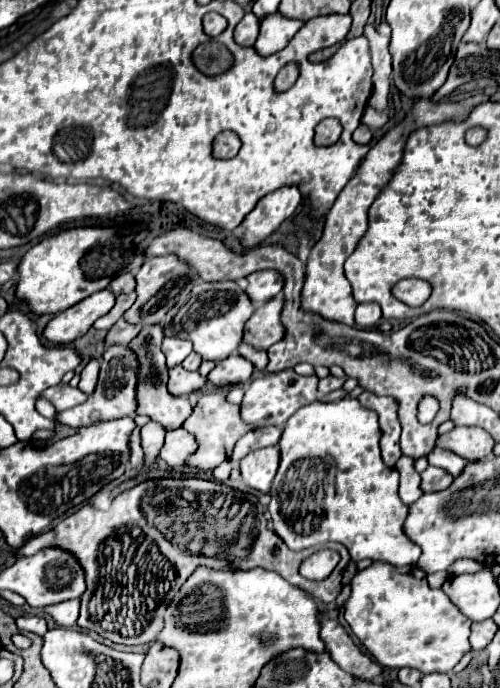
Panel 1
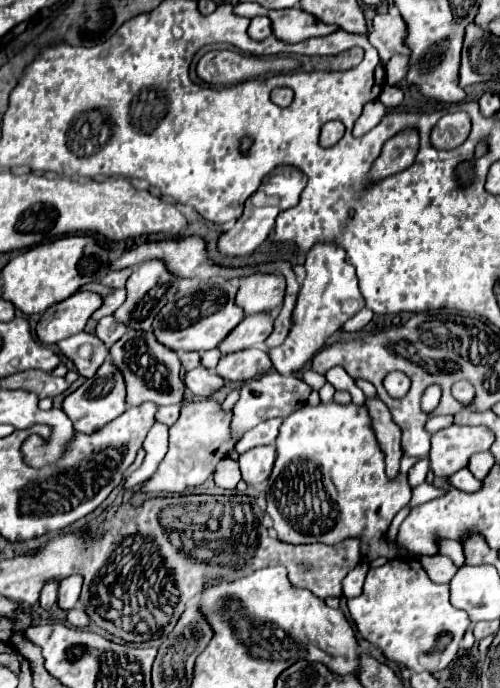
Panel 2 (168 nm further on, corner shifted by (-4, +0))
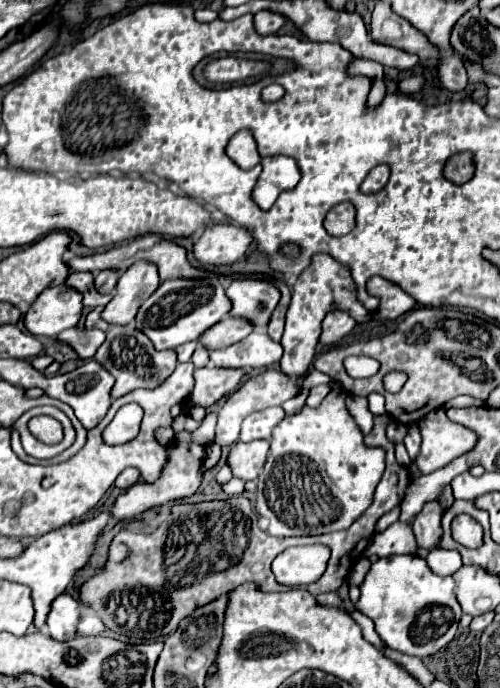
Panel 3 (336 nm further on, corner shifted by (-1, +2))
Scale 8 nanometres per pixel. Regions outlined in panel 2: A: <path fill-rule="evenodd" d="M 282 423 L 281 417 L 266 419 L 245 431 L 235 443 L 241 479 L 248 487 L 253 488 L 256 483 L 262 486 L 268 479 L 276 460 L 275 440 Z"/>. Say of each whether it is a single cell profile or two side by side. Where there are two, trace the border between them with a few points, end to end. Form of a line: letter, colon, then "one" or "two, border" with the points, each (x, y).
A: two, border (274, 444), (254, 446), (239, 454)

